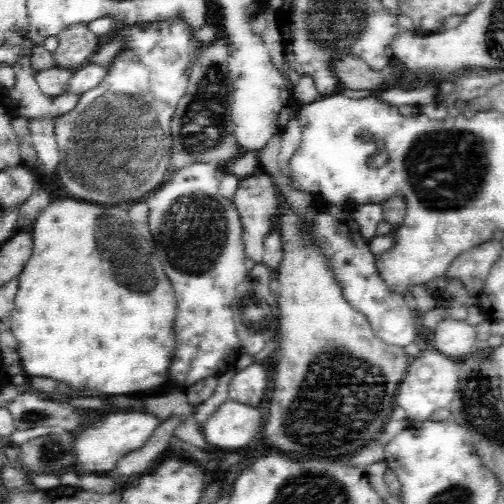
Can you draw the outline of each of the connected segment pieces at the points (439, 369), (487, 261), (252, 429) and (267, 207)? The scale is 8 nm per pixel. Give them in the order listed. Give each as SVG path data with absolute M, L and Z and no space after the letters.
M426 350L420 358L411 359L406 376L398 388L396 402L406 411L409 421L428 420L432 412L448 408L454 398L459 380L459 362L444 356L441 352Z
M492 238L461 252L446 270L446 280L461 280L465 288L476 297L484 288L488 272L492 264L500 258L502 251L502 243Z
M226 400L210 414L201 432L206 442L224 450L236 450L248 446L250 438L263 430L265 417L260 406Z
M266 172L242 178L239 181L234 200L236 210L240 215L243 228L244 252L248 259L254 260L256 264L263 263L263 240L267 233L276 230L274 221L278 216L278 193L272 177Z

